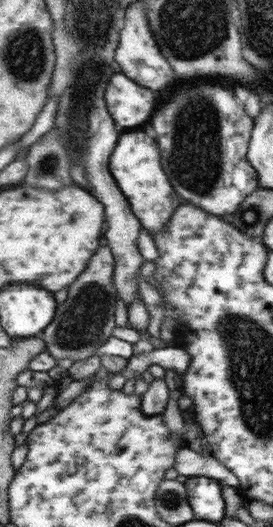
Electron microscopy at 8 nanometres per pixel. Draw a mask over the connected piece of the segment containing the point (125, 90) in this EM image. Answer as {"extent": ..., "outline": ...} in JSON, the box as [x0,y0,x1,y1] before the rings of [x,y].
{"extent":[104,74,157,132],"outline":[[[112,74],[106,86],[104,91],[106,109],[113,118],[117,132],[123,128],[137,126],[151,116],[157,104],[155,100],[157,96],[151,90],[145,90],[129,82],[123,74]]]}

